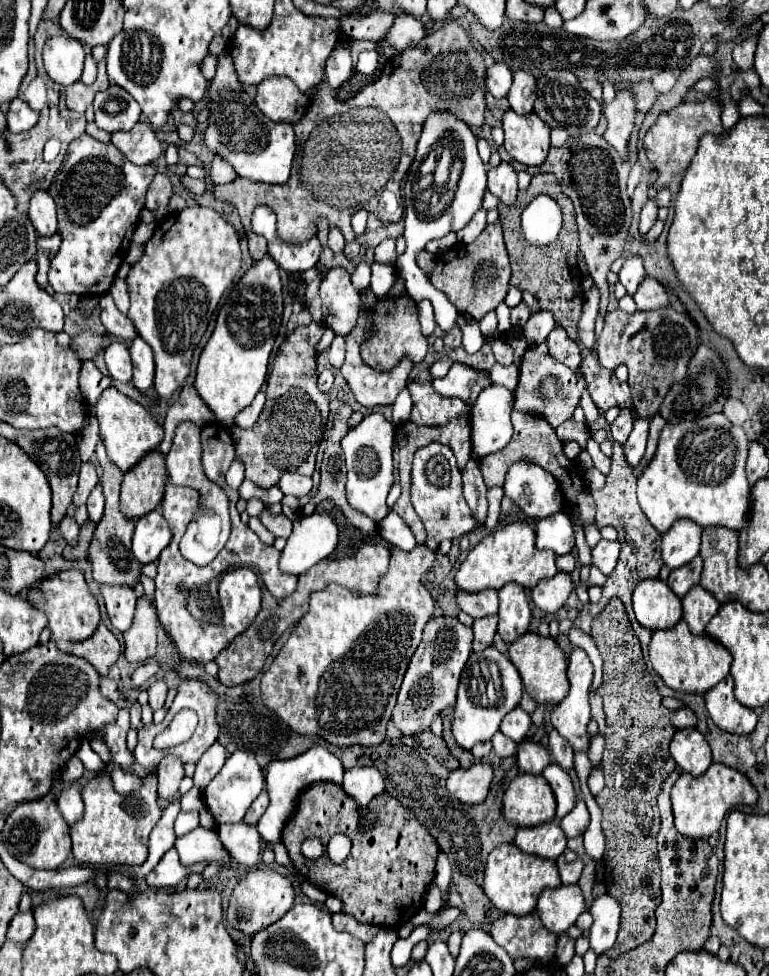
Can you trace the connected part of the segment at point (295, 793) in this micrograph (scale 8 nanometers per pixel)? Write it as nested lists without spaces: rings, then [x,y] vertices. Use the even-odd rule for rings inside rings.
[[[313,746],[307,752],[303,752],[301,756],[295,756],[291,760],[273,760],[267,766],[267,772],[265,772],[265,790],[271,798],[271,804],[269,804],[269,808],[265,810],[265,814],[261,816],[261,820],[257,824],[257,830],[259,830],[261,838],[265,842],[271,842],[271,844],[281,840],[281,832],[287,824],[287,818],[291,818],[295,808],[297,808],[299,794],[303,790],[307,790],[311,784],[315,784],[315,782],[341,784],[341,780],[343,780],[343,766],[341,766],[339,758],[333,756],[323,746]]]

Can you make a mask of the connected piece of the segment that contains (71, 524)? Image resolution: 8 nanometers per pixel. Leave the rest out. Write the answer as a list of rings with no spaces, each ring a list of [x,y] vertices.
[[[63,518],[57,528],[65,536],[67,544],[77,546],[77,542],[79,542],[79,524],[75,522],[75,518]]]

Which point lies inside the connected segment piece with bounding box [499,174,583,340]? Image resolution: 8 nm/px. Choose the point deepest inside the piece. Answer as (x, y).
(549, 272)

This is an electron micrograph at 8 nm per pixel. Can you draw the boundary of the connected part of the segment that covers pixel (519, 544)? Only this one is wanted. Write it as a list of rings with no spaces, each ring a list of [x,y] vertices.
[[[511,522],[491,534],[487,534],[465,558],[461,564],[455,582],[457,588],[467,592],[479,592],[485,588],[503,588],[509,582],[517,582],[523,588],[533,588],[539,580],[551,578],[557,574],[555,552],[537,550],[535,546],[535,530],[527,522]]]

